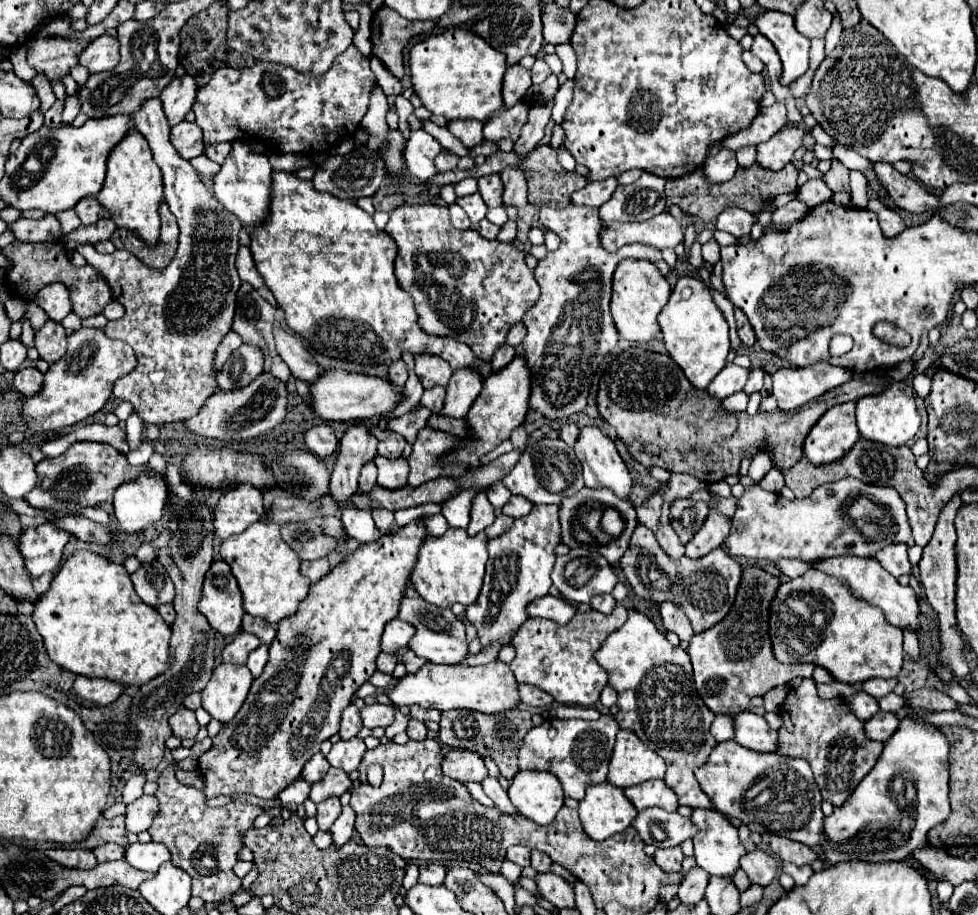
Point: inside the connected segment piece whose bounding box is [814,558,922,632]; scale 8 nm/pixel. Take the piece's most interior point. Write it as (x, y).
(868, 579)

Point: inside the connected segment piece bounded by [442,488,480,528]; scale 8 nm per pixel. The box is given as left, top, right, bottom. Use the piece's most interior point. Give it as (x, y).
(456, 510)

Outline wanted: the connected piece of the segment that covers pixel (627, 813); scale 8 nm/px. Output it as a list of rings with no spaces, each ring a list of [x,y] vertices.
[[[602,782],[598,786],[586,788],[586,796],[580,800],[578,814],[584,832],[592,840],[600,842],[626,830],[638,812],[628,798],[624,798],[622,788]]]

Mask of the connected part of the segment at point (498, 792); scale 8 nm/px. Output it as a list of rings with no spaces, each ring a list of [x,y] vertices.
[[[488,776],[486,780],[482,780],[482,788],[484,788],[486,796],[494,800],[494,804],[496,804],[498,810],[502,810],[502,812],[518,812],[518,810],[512,806],[512,802],[510,802],[510,798],[508,798],[508,792],[500,786],[500,782],[498,782],[496,778],[490,778],[490,776]]]

